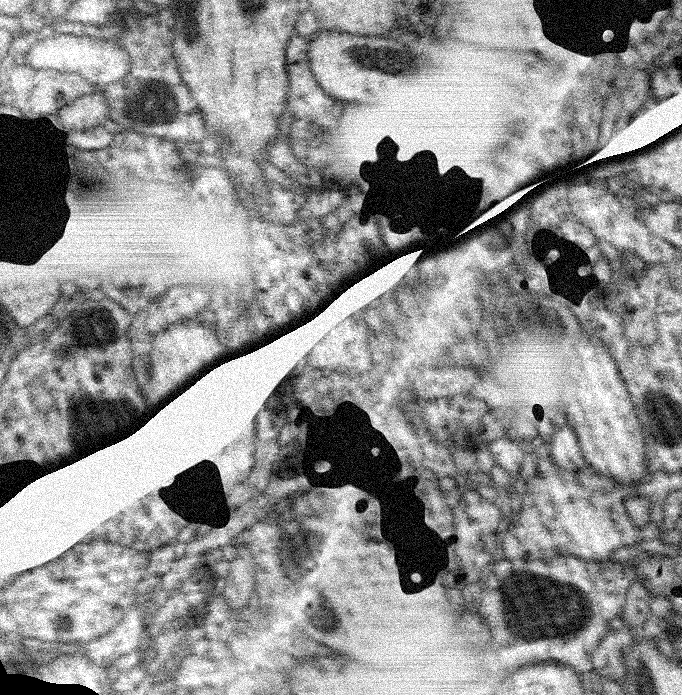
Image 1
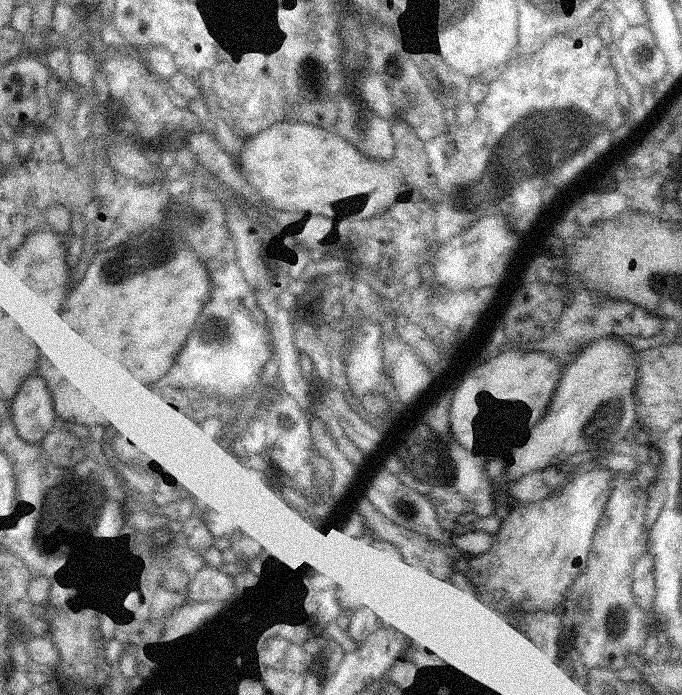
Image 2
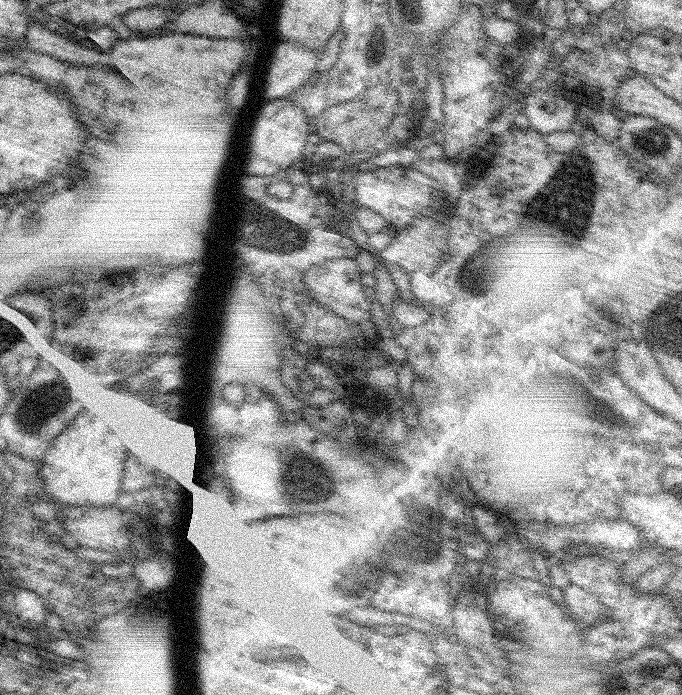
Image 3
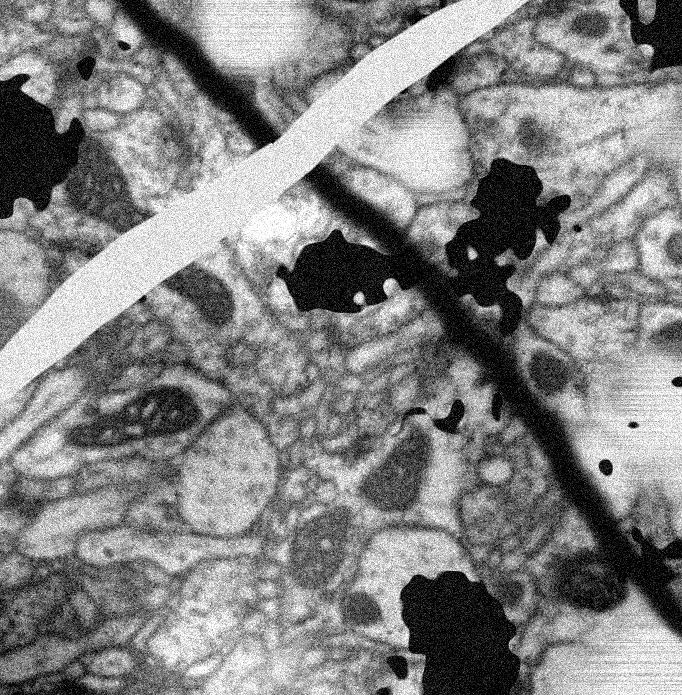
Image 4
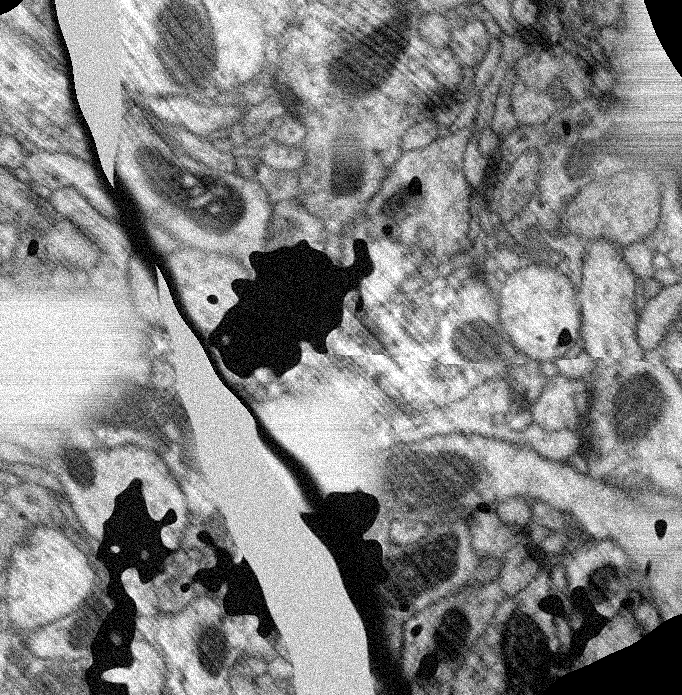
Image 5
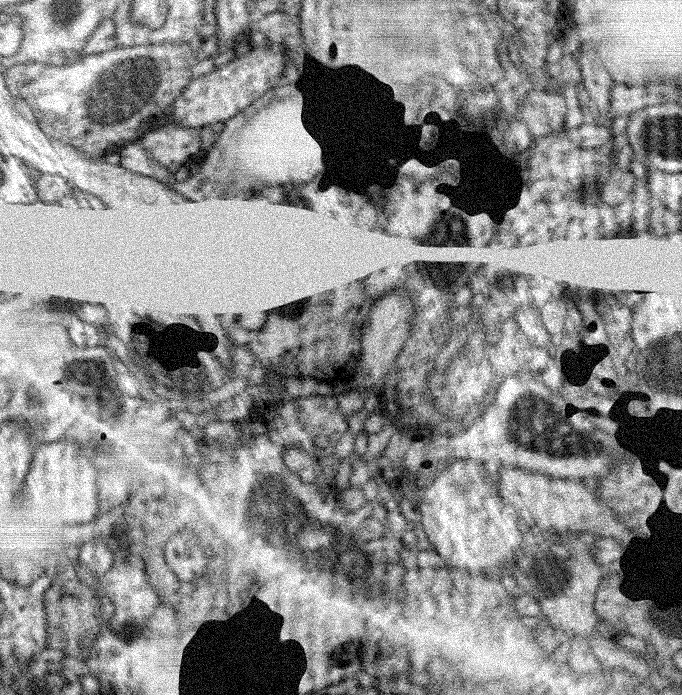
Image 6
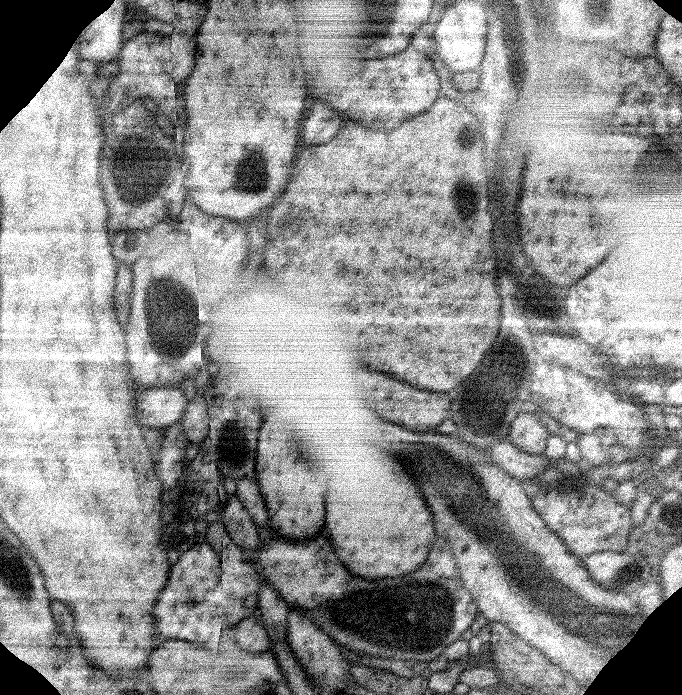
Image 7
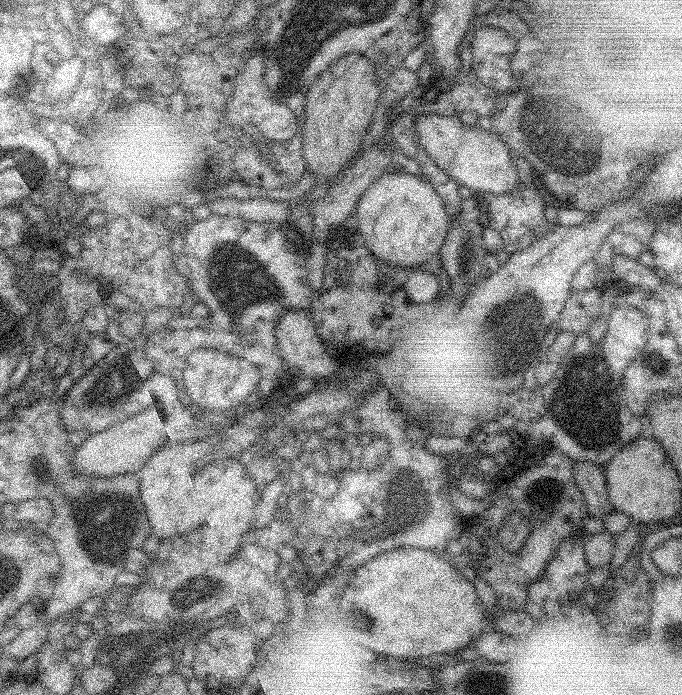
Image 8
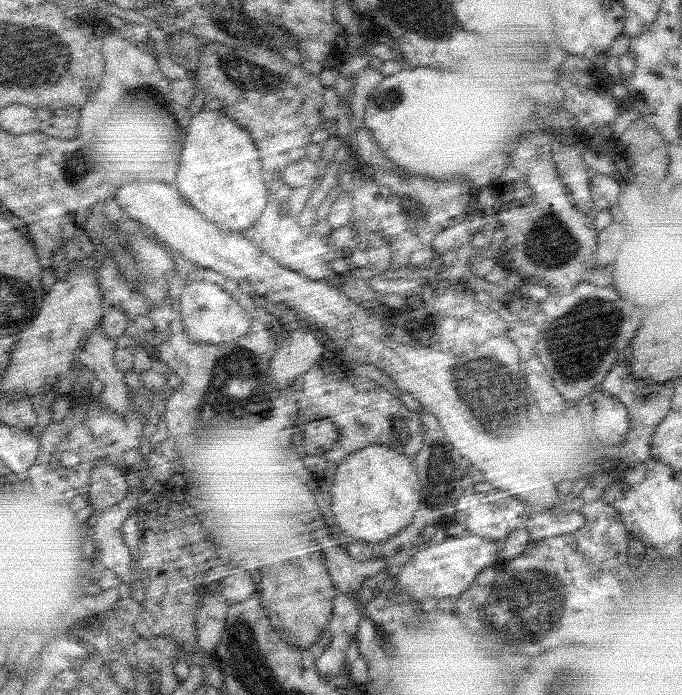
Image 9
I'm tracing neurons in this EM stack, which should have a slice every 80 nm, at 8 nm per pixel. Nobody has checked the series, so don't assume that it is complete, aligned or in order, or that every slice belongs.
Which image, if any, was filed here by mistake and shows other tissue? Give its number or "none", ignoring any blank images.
7

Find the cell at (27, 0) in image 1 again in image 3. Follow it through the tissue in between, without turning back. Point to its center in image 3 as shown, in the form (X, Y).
(661, 3)

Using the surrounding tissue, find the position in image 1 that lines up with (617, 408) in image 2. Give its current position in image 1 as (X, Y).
(388, 58)

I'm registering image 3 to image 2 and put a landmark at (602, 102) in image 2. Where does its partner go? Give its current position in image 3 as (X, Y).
(598, 169)

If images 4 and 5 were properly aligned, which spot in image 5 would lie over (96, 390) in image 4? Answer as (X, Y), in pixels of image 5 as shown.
(195, 143)

